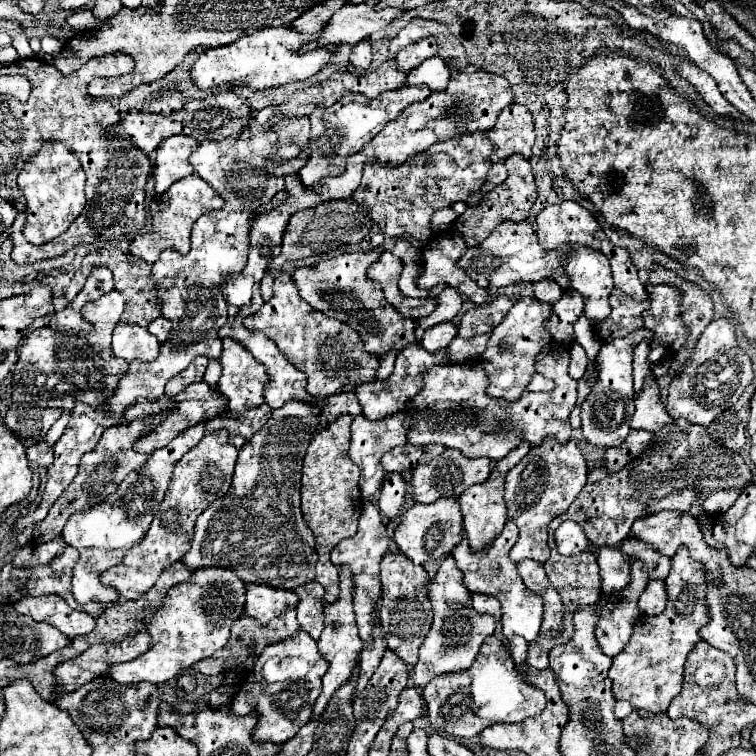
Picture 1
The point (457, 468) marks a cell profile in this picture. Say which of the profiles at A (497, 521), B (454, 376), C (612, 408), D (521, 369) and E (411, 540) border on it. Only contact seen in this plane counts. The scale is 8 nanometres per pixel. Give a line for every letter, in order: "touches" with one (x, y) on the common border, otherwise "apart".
A: touches (477, 483)
B: touches (468, 456)
C: apart
D: apart
E: touches (436, 501)

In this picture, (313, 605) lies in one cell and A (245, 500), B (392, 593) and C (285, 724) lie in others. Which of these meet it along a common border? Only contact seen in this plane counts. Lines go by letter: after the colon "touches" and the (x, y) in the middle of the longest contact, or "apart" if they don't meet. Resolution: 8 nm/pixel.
A: touches (304, 583)
B: apart
C: touches (309, 635)

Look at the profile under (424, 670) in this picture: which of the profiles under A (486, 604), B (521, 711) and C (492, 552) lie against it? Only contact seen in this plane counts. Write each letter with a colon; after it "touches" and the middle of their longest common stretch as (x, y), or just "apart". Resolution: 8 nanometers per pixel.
A: touches (481, 612)
B: touches (463, 669)
C: touches (462, 573)

